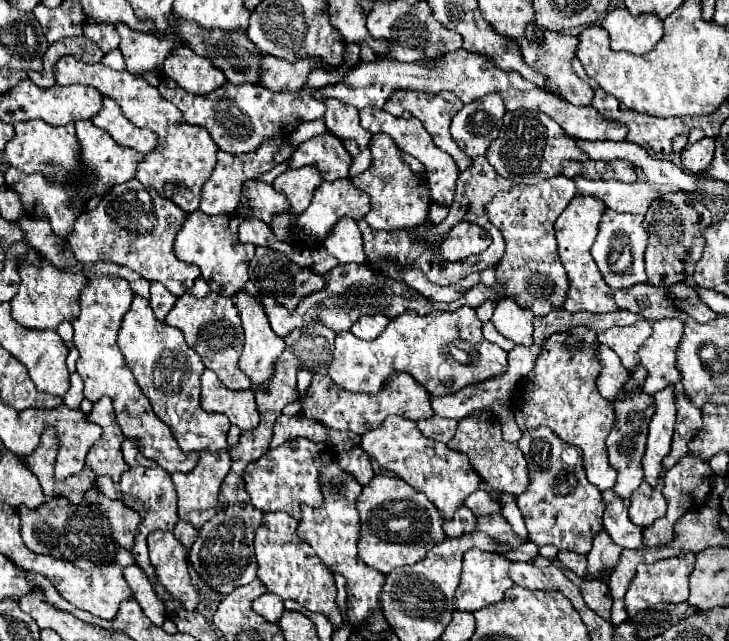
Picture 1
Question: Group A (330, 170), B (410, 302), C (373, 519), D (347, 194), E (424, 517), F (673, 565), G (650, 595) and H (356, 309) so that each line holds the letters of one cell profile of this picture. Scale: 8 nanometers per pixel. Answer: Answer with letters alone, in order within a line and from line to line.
A
B H
C E
D
F G

